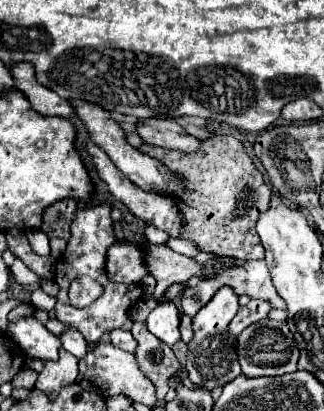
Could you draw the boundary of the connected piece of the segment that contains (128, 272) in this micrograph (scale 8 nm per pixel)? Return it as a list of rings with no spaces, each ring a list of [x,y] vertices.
[[[115,242],[113,246],[109,246],[109,254],[105,260],[105,272],[113,282],[135,284],[143,276],[147,276],[143,258],[145,254],[139,244]]]

